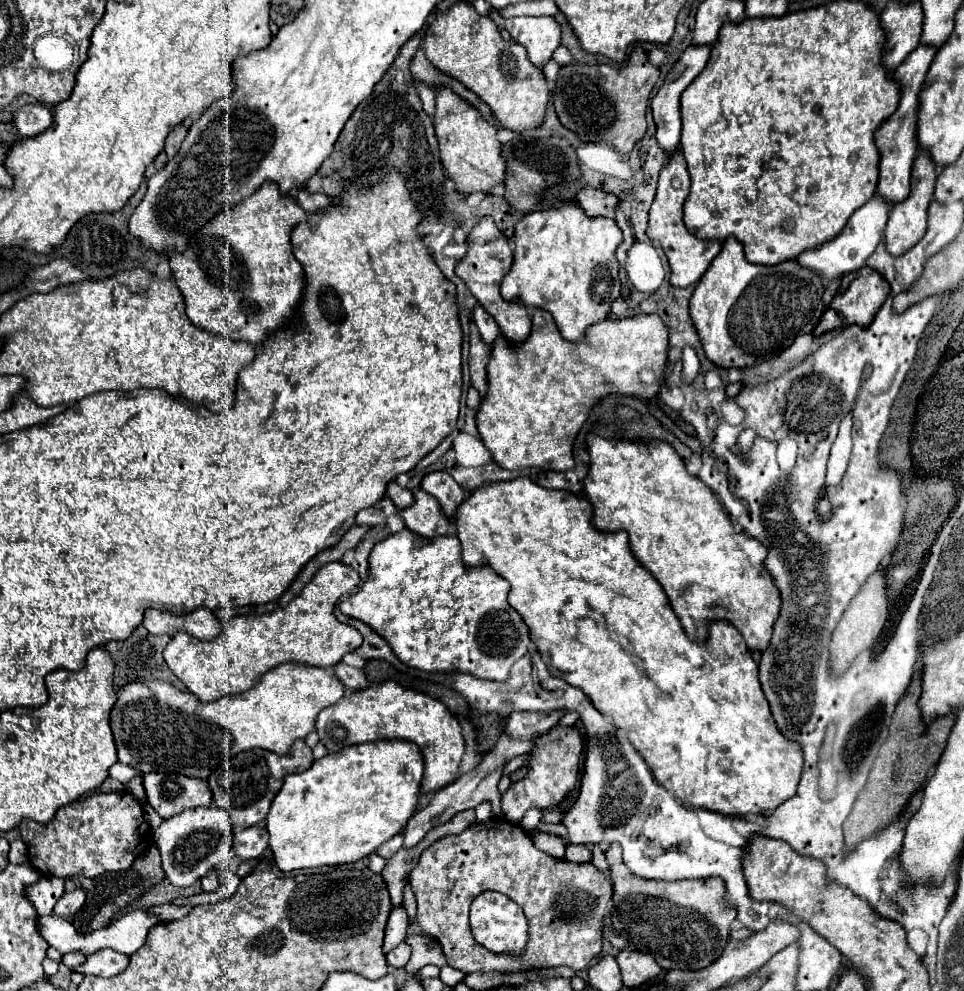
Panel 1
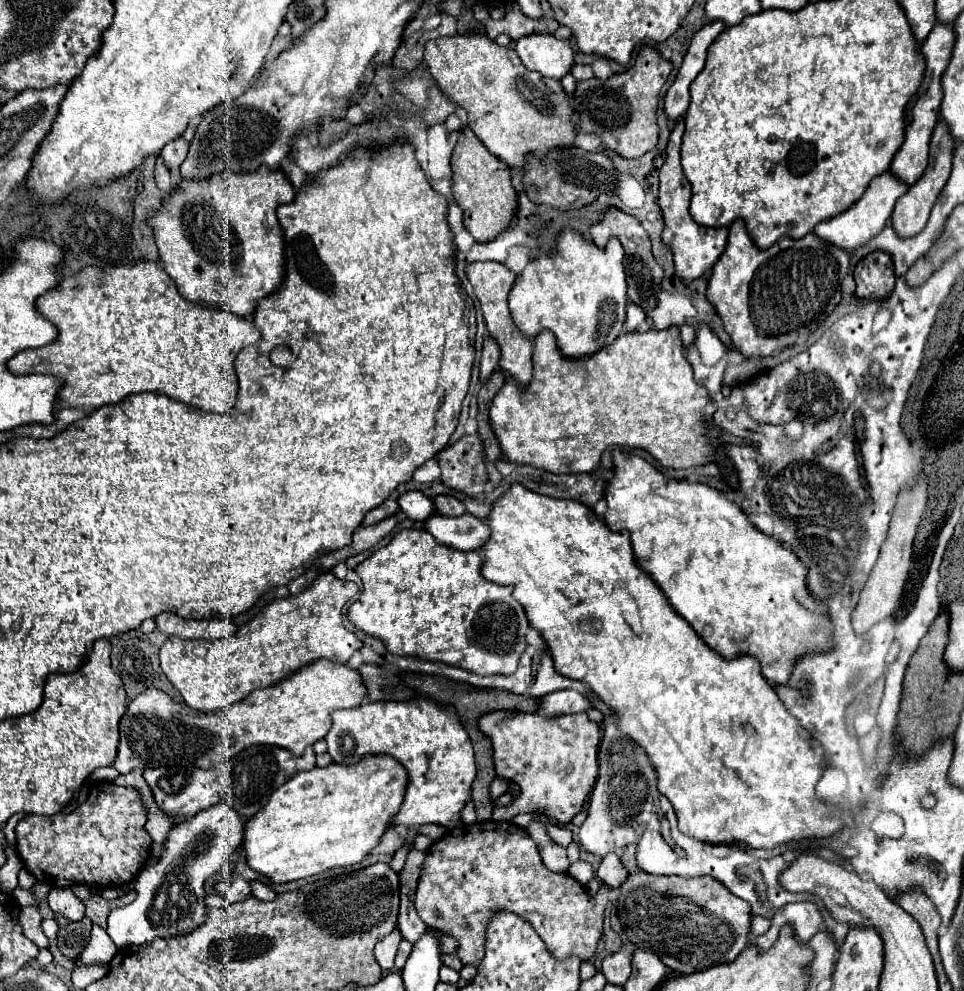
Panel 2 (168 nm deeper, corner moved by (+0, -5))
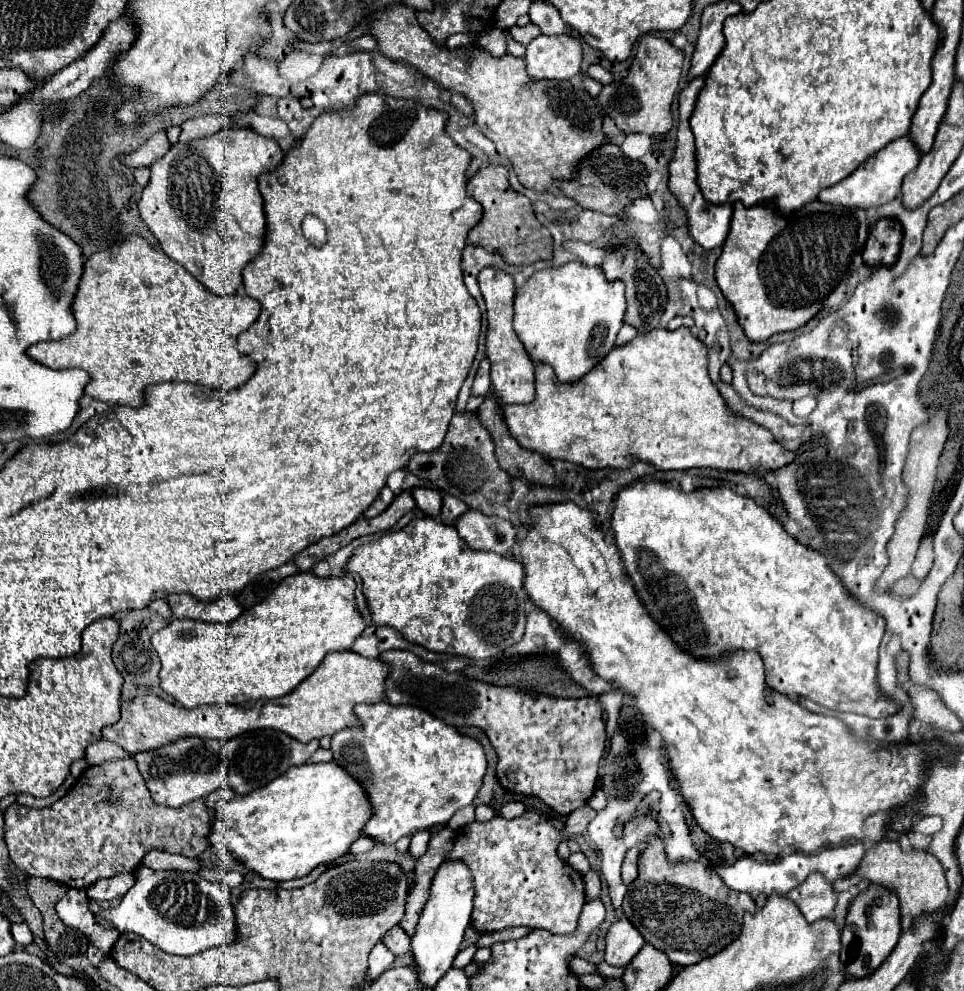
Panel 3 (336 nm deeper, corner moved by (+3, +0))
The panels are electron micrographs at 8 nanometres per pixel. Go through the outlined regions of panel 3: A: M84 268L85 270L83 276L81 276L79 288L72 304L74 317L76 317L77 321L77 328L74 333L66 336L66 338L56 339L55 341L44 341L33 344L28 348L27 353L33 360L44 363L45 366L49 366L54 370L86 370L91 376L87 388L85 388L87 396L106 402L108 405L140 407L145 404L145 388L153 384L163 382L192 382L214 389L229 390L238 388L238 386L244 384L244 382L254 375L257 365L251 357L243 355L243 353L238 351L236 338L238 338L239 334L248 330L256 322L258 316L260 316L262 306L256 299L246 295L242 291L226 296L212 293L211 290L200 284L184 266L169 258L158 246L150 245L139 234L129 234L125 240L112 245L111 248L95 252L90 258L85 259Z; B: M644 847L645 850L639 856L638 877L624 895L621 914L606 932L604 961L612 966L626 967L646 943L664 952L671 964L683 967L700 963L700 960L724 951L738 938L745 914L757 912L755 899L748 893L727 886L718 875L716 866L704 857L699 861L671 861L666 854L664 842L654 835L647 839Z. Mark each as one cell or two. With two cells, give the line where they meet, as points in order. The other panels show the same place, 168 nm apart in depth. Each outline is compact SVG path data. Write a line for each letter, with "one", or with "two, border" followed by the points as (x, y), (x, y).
A: one
B: two, border (621, 914), (624, 914), (631, 921), (646, 942)

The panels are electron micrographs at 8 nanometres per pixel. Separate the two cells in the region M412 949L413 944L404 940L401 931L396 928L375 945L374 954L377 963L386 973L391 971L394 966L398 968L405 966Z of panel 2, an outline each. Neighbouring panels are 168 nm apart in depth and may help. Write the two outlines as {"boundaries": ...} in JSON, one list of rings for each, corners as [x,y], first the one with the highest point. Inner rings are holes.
{"boundaries":[[[[396,928],[375,945],[374,954],[377,963],[379,963],[385,973],[393,969],[394,959],[402,940],[404,938],[401,936],[401,931],[399,931],[399,928]]],[[[402,940],[399,944],[396,957],[394,959],[394,966],[402,968],[405,966],[407,958],[411,955],[411,950],[413,949],[413,944],[407,942],[407,940]]]]}

